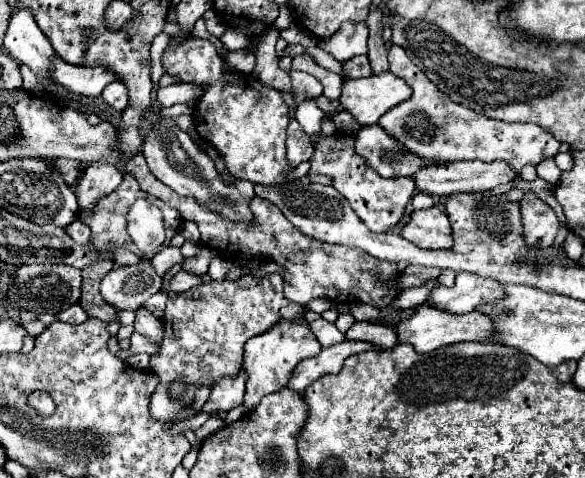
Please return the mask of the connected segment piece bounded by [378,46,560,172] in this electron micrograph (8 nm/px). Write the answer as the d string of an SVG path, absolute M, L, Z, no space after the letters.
M392 46L388 50L390 72L408 82L412 88L412 96L394 108L390 108L380 120L380 128L384 128L392 138L396 138L410 154L420 156L422 160L432 162L446 162L446 160L480 160L480 162L494 162L504 160L520 172L526 164L538 166L542 160L548 160L558 154L560 142L540 128L538 124L510 124L480 116L470 108L452 102L444 96L426 76L424 72L412 64L406 56L404 48Z

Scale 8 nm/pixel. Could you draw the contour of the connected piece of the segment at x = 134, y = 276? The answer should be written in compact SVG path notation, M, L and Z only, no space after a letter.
M150 260L112 268L100 282L104 300L120 310L138 310L156 292L160 292L160 276Z

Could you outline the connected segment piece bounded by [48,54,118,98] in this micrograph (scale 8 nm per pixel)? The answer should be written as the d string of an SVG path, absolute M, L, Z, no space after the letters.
M58 54L52 56L50 60L50 70L48 70L48 80L52 80L58 86L64 86L72 94L82 94L82 96L100 96L106 84L118 80L110 70L96 66L96 68L86 68L86 66L72 66L66 64Z

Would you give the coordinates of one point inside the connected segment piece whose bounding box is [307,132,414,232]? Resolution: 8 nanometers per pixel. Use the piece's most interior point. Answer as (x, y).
(379, 203)

